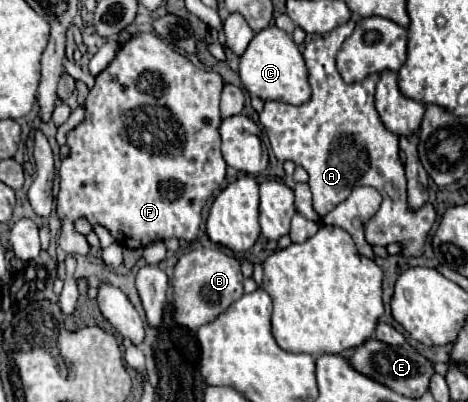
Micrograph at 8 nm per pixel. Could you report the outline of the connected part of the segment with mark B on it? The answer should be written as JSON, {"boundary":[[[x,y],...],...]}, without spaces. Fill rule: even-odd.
{"boundary":[[[197,247],[179,257],[173,275],[175,321],[179,325],[195,331],[197,327],[201,327],[201,323],[213,321],[241,295],[243,295],[243,275],[239,261],[235,257],[229,257],[219,249],[205,249],[205,247]]]}

